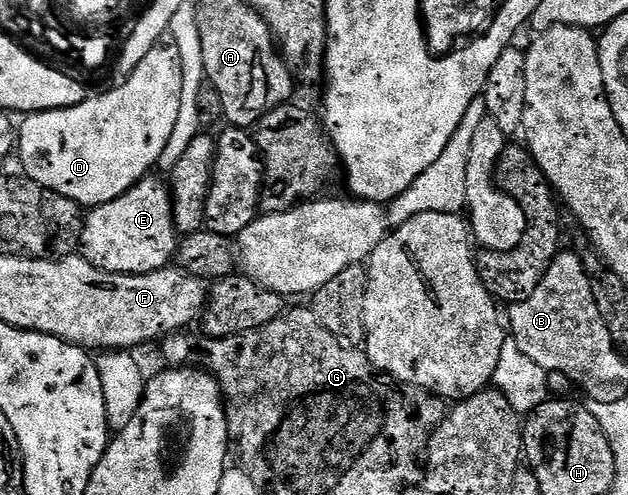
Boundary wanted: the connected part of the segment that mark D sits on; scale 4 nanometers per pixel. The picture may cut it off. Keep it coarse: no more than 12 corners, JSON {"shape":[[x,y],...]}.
{"shape":[[173,43],[121,85],[23,116],[21,172],[93,207],[157,166],[180,113]]}

